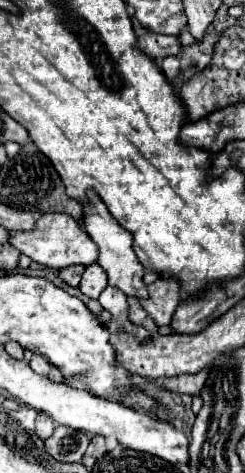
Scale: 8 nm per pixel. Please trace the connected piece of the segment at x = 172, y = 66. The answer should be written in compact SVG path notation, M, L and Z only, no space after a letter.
M167 56L167 58L163 58L163 60L161 60L161 70L163 70L163 74L167 76L167 80L177 78L177 76L181 74L179 58L175 58L175 56Z

